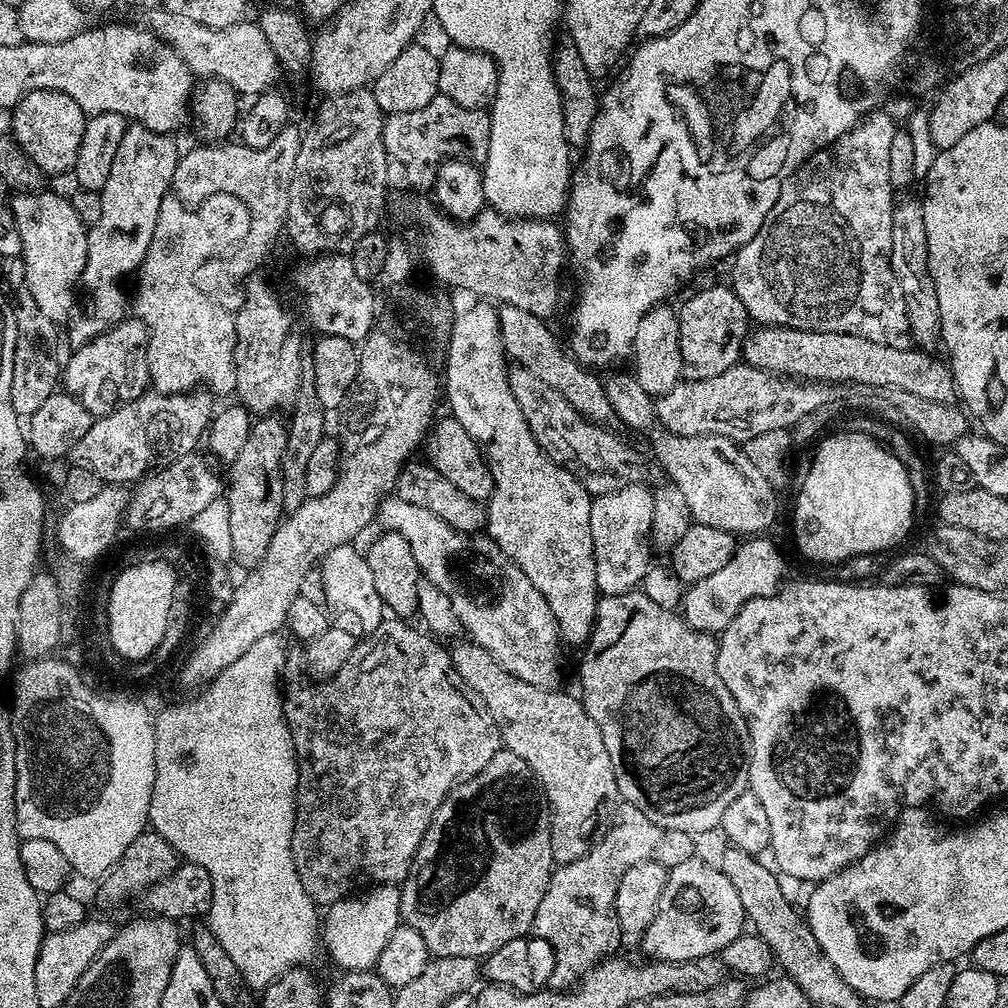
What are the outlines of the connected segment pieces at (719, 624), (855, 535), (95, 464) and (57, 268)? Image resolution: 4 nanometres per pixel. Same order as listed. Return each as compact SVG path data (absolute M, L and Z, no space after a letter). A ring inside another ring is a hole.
M748 538L737 543L726 566L721 566L707 578L687 585L682 615L690 627L699 632L719 634L738 614L738 610L746 606L746 602L774 594L785 583L783 554L776 549L774 541L760 539L764 538Z
M843 430L837 432L837 436L819 441L820 449L804 476L804 485L796 496L796 513L792 516L792 532L796 535L797 550L816 564L840 564L851 556L884 552L902 543L912 528L912 516L916 512L910 478L896 455L866 434Z
M145 390L138 398L125 400L108 416L93 419L90 430L86 430L86 438L82 438L78 446L74 446L70 454L71 459L90 466L90 470L94 470L94 474L98 474L98 478L102 478L105 485L124 486L127 485L127 480L139 482L153 470L183 456L191 456L197 451L196 443L199 440L201 443L218 408L218 404L212 399L214 399L213 393L208 390L193 390L183 394Z
M22 192L12 196L14 222L22 234L20 256L24 261L26 286L38 302L42 314L57 326L64 326L73 319L76 308L76 288L81 287L84 267L88 258L88 229L78 218L71 199L56 192Z

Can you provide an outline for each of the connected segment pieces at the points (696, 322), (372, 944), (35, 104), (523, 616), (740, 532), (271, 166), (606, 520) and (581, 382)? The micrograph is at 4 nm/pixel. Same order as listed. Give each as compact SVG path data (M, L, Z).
M731 287L704 288L694 293L684 305L679 305L678 315L684 380L715 378L722 370L741 363L744 342L750 335L750 317Z
M378 884L338 901L327 912L328 917L322 920L322 944L324 940L333 962L340 970L363 972L375 965L390 934L401 927L400 889L394 884Z
M52 88L34 90L26 94L11 109L12 129L10 135L20 148L49 177L71 173L76 166L78 146L82 146L82 130L85 112L70 98Z
M388 494L380 501L378 524L381 524L379 526L381 529L402 534L402 538L406 538L406 542L410 542L410 550L414 550L414 558L418 562L423 579L434 582L434 586L438 586L438 590L445 592L446 598L450 598L450 602L454 602L454 614L458 614L461 629L466 633L467 639L485 648L505 670L518 678L522 678L522 682L530 682L530 686L550 689L555 689L559 685L556 683L560 680L560 648L562 649L562 641L560 627L556 624L554 614L550 614L550 606L546 602L546 598L542 598L542 594L534 586L534 582L530 582L530 578L526 578L526 574L522 574L522 570L518 570L516 563L487 534L471 536L454 530L446 522L442 522L438 518L438 514L430 514L430 510L422 510L422 506L410 506L410 502L406 502L401 496L395 494Z
M653 427L652 452L665 477L685 495L695 523L726 530L735 536L754 536L776 518L777 491L772 488L737 441L721 436L679 436Z
M286 126L278 134L278 138L274 138L274 142L270 142L270 146L262 146L261 148L251 148L239 142L216 142L211 146L202 146L206 148L192 148L181 155L178 166L174 170L174 178L172 179L171 191L175 196L190 209L197 208L202 202L206 202L206 198L210 198L210 194L219 191L238 194L240 197L248 196L245 200L254 200L254 206L250 206L251 212L255 215L254 226L256 228L256 236L260 240L260 244L271 245L276 235L283 233L286 228L288 219L288 191L290 190L290 182L292 181L292 173L296 171L296 159L298 158L298 150L300 149L301 129Z
M631 484L622 490L614 490L610 494L595 497L592 501L590 538L594 546L596 587L603 595L617 596L623 592L631 592L648 573L650 567L648 543L654 518L652 493L651 487Z
M501 304L498 308L498 326L500 337L504 347L504 355L513 365L530 370L546 386L558 390L578 414L586 419L592 420L595 424L612 426L617 423L614 414L614 406L606 398L606 392L601 377L595 371L589 370L581 364L567 347L560 345L560 340L547 328L545 321L539 316L530 314L526 310L518 310L518 306Z

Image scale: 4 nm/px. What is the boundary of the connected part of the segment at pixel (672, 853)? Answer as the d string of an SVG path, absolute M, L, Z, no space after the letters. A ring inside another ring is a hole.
M627 802L621 803L620 821L613 828L601 831L596 839L591 841L588 852L569 864L561 864L555 869L548 883L546 894L542 894L542 902L538 902L538 914L534 914L532 932L540 940L548 943L552 951L552 973L548 976L547 987L552 990L567 990L583 980L601 960L613 955L622 941L622 933L618 926L618 918L614 910L614 894L618 894L618 882L622 882L622 874L630 870L638 862L653 860L670 869L682 862L693 859L697 855L693 833L682 830L670 830L650 822L638 806Z

